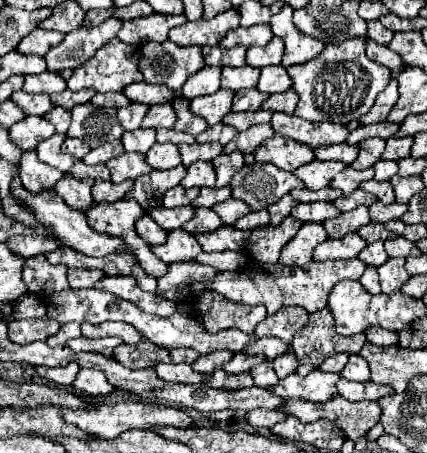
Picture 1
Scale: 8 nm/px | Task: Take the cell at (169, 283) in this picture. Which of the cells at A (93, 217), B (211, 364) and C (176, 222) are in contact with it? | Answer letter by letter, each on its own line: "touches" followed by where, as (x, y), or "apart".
A: touches (163, 273)
B: apart
C: apart

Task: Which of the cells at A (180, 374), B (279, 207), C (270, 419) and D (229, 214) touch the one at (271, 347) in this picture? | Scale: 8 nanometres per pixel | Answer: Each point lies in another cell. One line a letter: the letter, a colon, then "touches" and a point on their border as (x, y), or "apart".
A: apart
B: apart
C: apart
D: apart

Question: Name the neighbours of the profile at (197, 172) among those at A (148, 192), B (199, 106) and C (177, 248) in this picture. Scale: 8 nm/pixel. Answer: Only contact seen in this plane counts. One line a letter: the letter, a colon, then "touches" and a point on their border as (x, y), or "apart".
A: touches (183, 177)
B: apart
C: apart

